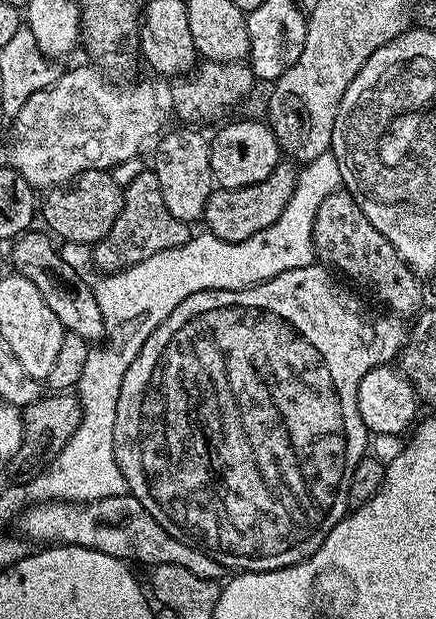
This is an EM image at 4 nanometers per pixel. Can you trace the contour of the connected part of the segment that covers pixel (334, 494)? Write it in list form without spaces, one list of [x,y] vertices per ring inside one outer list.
[[[313,261],[308,267],[289,269],[240,291],[193,293],[173,308],[157,329],[153,329],[149,341],[141,345],[141,353],[137,353],[133,365],[129,365],[125,373],[125,381],[121,383],[115,426],[115,460],[127,482],[127,491],[147,505],[149,513],[157,517],[165,533],[177,537],[177,541],[185,541],[185,545],[196,551],[205,552],[225,569],[236,567],[236,572],[246,573],[293,567],[308,559],[348,514],[349,477],[353,477],[353,469],[357,469],[369,451],[369,432],[357,409],[357,389],[361,377],[365,377],[369,369],[390,364],[402,352],[409,327],[400,316],[378,315],[370,311],[350,291],[352,288],[346,282],[338,281],[343,282],[326,266]]]

